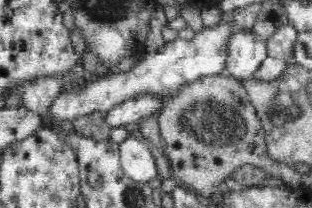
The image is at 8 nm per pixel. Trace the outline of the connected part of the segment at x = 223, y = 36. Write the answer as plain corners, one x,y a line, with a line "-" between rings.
226,17
215,28
203,26
201,32
195,32
189,41
176,39
167,44
165,50
146,55
129,72
97,79
78,91
62,90
51,104
51,114
49,114
51,121
61,124
65,120
72,121
78,116
93,111
110,111
133,95
139,96
139,94
149,91
161,93
163,98
169,98
198,79
227,74
227,55
230,52
232,37
247,32
254,32
253,28
249,31
242,29
235,21

